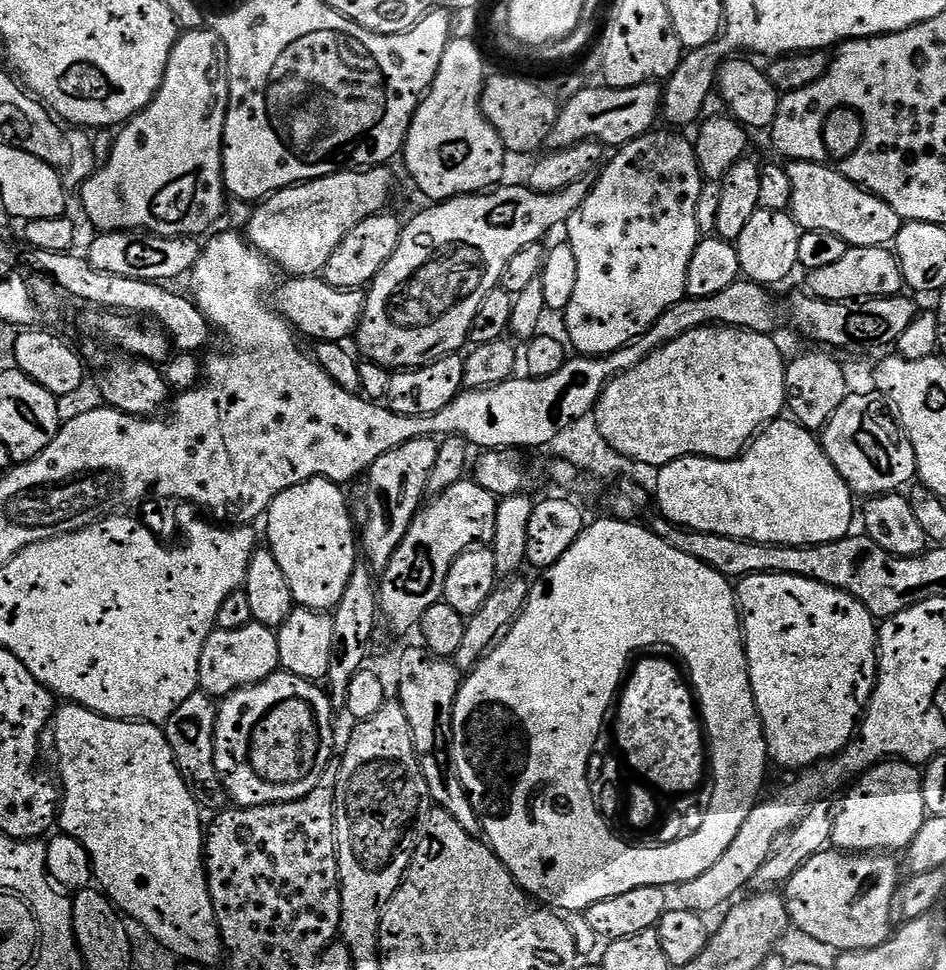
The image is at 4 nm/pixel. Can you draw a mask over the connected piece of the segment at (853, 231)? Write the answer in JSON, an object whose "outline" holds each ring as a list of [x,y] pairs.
{"outline":[[[797,160],[787,165],[792,191],[790,215],[796,219],[801,229],[805,232],[822,230],[826,234],[838,234],[838,238],[842,238],[853,248],[883,248],[891,245],[900,232],[902,223],[900,215],[886,201],[875,196],[867,188],[848,180],[835,167],[828,167],[827,163],[811,164],[805,160]]]}

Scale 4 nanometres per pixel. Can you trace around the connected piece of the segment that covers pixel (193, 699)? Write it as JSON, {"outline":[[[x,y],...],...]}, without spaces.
{"outline":[[[197,690],[178,706],[174,714],[170,714],[170,718],[163,725],[164,737],[170,742],[170,750],[176,759],[176,766],[184,776],[192,797],[205,809],[216,808],[215,810],[223,809],[226,804],[224,783],[220,781],[214,762],[214,734],[218,712],[213,697]]]}

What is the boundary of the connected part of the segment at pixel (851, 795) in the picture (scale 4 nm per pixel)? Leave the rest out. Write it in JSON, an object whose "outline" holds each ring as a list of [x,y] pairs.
{"outline":[[[885,760],[873,764],[852,786],[836,809],[831,847],[849,854],[900,854],[908,849],[914,838],[918,838],[918,830],[922,830],[926,819],[921,769],[907,760]]]}

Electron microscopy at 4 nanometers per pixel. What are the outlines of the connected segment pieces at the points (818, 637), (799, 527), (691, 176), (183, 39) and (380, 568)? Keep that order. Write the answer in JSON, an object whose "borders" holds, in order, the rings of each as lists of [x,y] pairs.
{"borders":[[[[773,572],[743,577],[738,584],[738,607],[744,629],[744,653],[748,655],[748,677],[754,694],[756,709],[764,727],[769,761],[773,765],[781,764],[784,768],[803,770],[812,767],[819,760],[831,760],[847,744],[853,743],[858,732],[858,725],[865,708],[868,707],[868,700],[872,697],[872,691],[876,685],[876,669],[878,667],[877,621],[870,614],[870,610],[866,610],[866,606],[862,602],[858,602],[853,596],[842,590],[831,588],[810,578],[791,576],[790,574],[774,574]]],[[[777,418],[771,424],[767,425],[735,460],[711,460],[709,456],[683,456],[674,462],[664,464],[660,467],[655,473],[656,496],[654,492],[654,504],[660,507],[657,508],[659,515],[665,516],[670,523],[678,525],[679,528],[693,528],[699,532],[722,534],[730,538],[749,540],[750,542],[758,542],[759,544],[785,544],[786,546],[804,548],[808,544],[829,544],[835,540],[841,540],[843,536],[849,535],[853,531],[852,500],[854,501],[854,493],[852,489],[844,481],[842,474],[838,474],[834,462],[830,462],[830,458],[824,453],[823,443],[817,437],[815,440],[812,437],[815,435],[809,429],[796,423],[795,419],[784,419]]],[[[653,130],[647,132],[645,136],[639,136],[637,140],[632,140],[623,145],[617,151],[620,153],[612,161],[609,159],[603,165],[602,171],[596,176],[595,186],[588,191],[586,202],[582,202],[582,206],[578,206],[575,214],[568,219],[566,243],[574,250],[574,258],[578,261],[578,282],[574,286],[574,298],[570,298],[570,306],[562,314],[562,320],[564,320],[565,326],[568,327],[567,343],[573,349],[576,347],[575,351],[579,355],[608,356],[614,350],[626,346],[626,342],[630,342],[642,335],[646,330],[650,330],[650,326],[654,326],[654,322],[658,322],[658,318],[662,318],[662,314],[666,314],[666,310],[670,310],[670,306],[674,306],[680,300],[685,299],[686,270],[690,270],[690,258],[694,258],[694,250],[700,245],[702,239],[698,230],[698,218],[696,217],[702,175],[699,162],[696,160],[693,141],[691,139],[683,140],[682,137],[675,136],[675,131],[668,131],[670,132]]],[[[188,30],[177,39],[172,48],[170,62],[166,66],[166,74],[162,86],[157,90],[156,96],[141,112],[133,116],[127,124],[115,133],[112,152],[109,158],[97,167],[96,171],[79,185],[80,204],[88,215],[90,223],[100,232],[122,232],[125,230],[139,230],[153,232],[159,236],[191,236],[203,237],[203,232],[219,218],[224,212],[226,189],[224,187],[224,123],[228,113],[228,55],[222,38],[211,30]]],[[[435,439],[411,440],[386,454],[382,454],[368,469],[366,473],[368,485],[364,488],[364,504],[368,507],[368,517],[364,520],[364,528],[362,524],[358,544],[362,549],[363,559],[364,556],[368,559],[366,561],[367,567],[373,573],[382,574],[386,570],[386,566],[390,566],[390,558],[394,558],[394,550],[398,550],[402,538],[406,538],[406,530],[410,530],[413,518],[425,503],[428,479],[430,478],[430,470],[434,466],[434,458],[438,458],[438,444]]]]}

